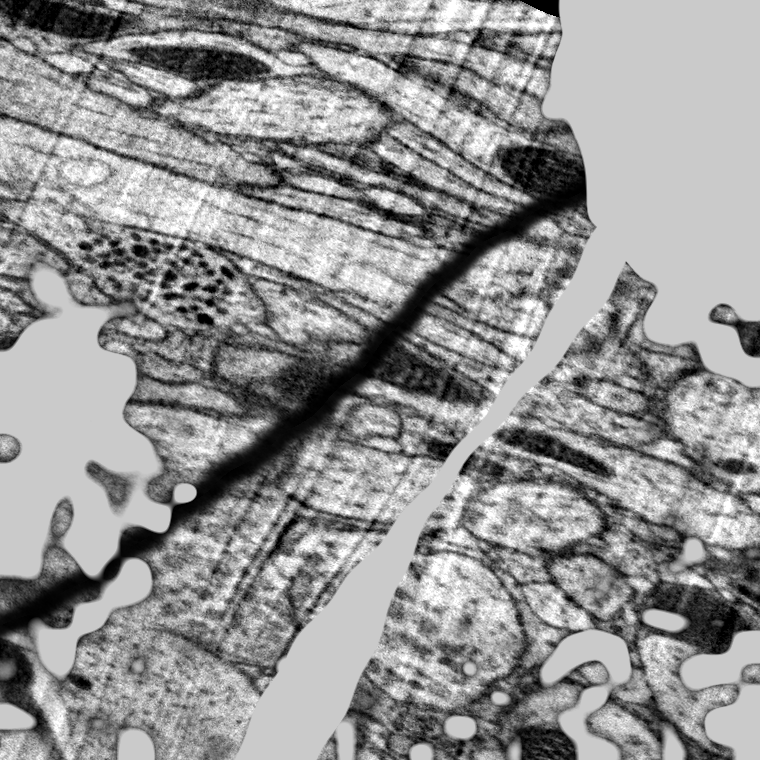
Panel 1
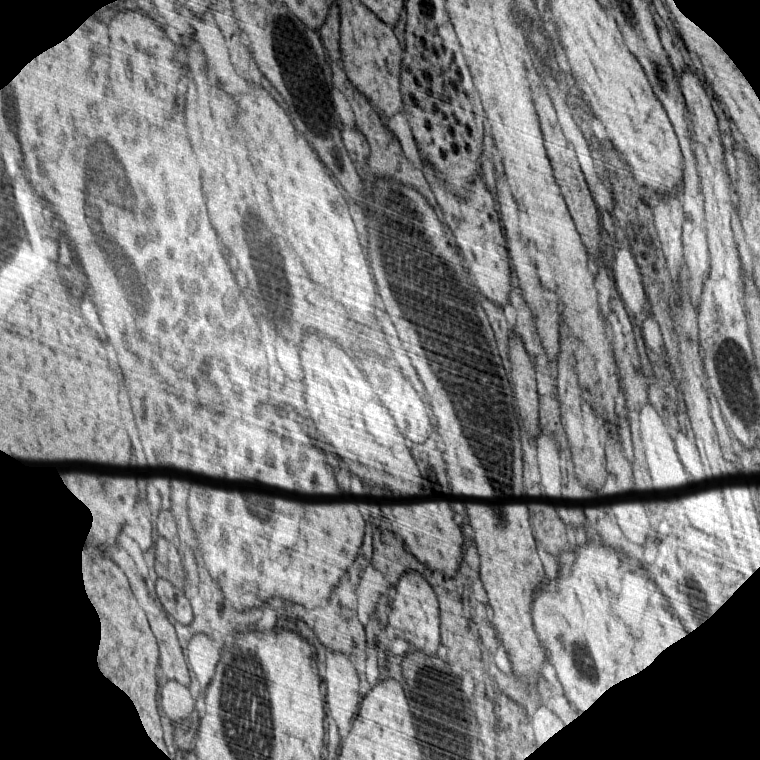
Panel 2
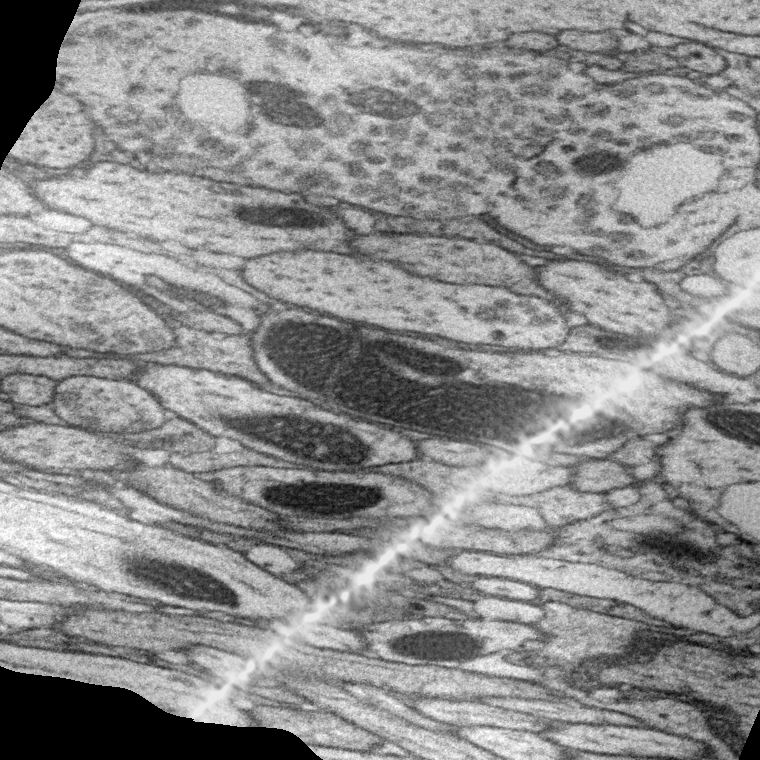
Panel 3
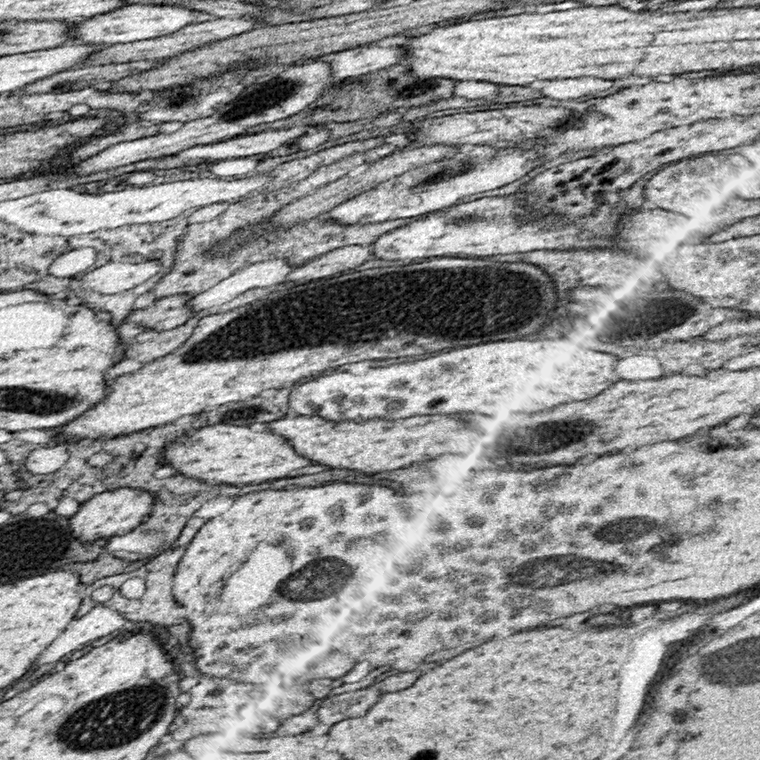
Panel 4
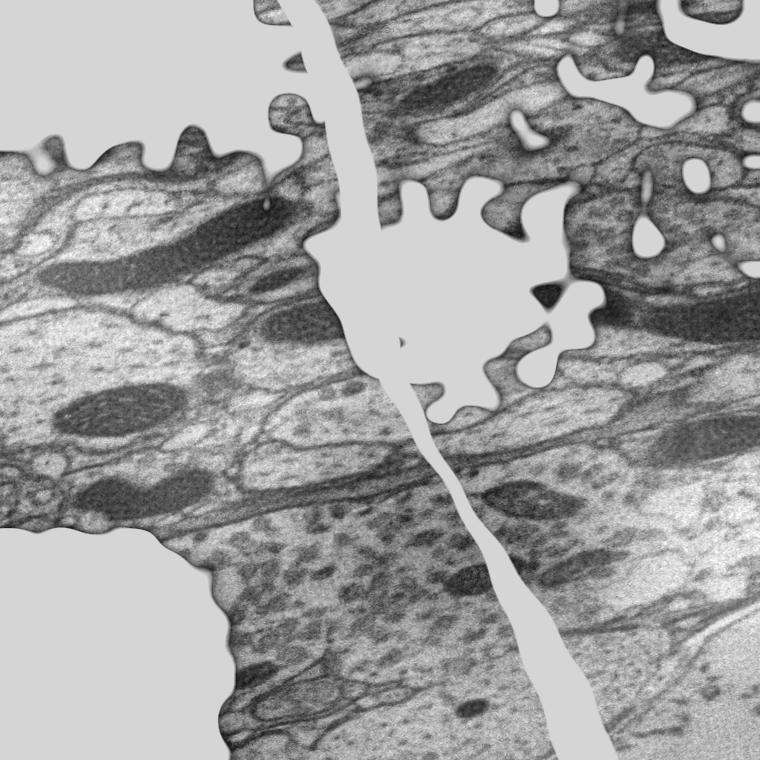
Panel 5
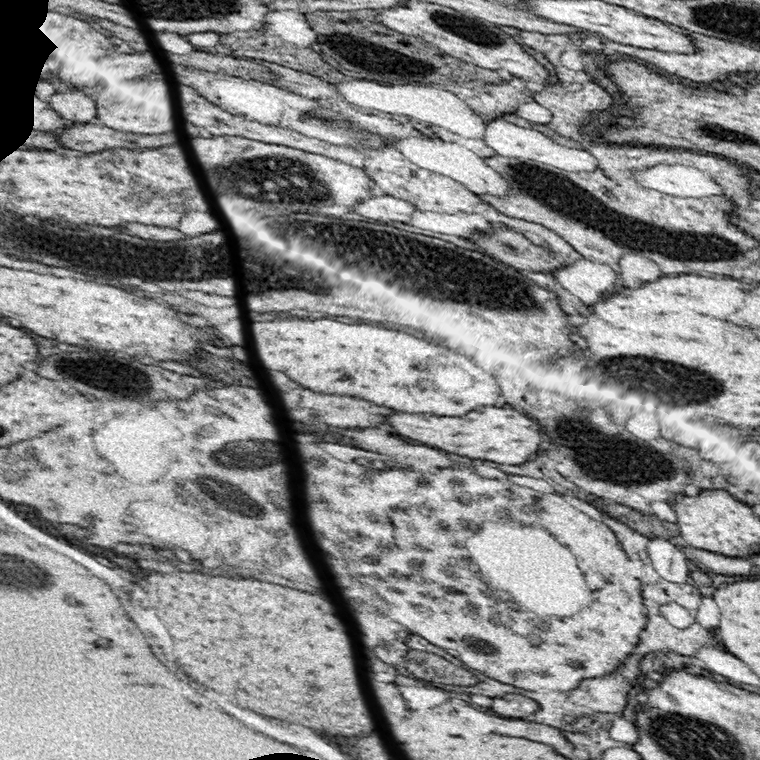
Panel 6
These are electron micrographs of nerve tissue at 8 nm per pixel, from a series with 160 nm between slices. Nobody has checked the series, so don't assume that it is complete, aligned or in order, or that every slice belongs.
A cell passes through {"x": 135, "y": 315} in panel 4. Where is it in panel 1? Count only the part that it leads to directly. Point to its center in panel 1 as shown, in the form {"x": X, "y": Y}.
{"x": 606, "y": 393}

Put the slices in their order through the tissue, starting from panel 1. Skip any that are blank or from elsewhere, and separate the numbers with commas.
1, 2, 4, 3, 6, 5

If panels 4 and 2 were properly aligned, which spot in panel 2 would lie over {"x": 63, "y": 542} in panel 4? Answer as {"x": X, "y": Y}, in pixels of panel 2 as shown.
{"x": 424, "y": 682}

